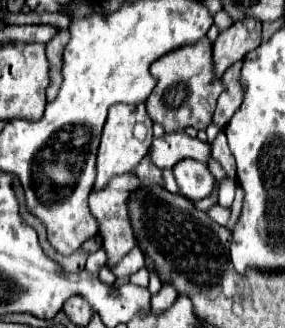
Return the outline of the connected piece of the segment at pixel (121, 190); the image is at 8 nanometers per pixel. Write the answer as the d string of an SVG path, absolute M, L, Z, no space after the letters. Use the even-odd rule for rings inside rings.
M127 172L127 174L121 174L121 176L113 176L105 188L101 190L95 190L91 196L89 196L89 208L91 208L91 214L97 218L99 222L99 236L103 240L103 248L107 252L107 266L113 266L117 264L137 242L133 238L133 228L131 228L131 222L129 222L129 194L133 190L137 190L137 186L141 184L141 180L137 178L135 172Z

